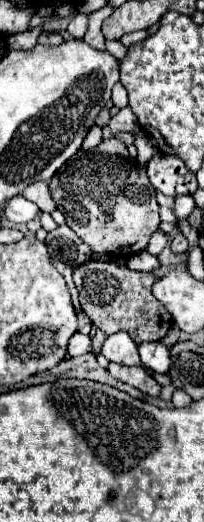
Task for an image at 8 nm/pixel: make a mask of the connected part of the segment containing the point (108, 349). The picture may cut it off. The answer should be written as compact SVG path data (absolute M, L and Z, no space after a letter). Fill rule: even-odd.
M115 332L103 342L103 356L109 362L123 366L141 366L141 358L137 354L137 344L131 340L127 332Z

